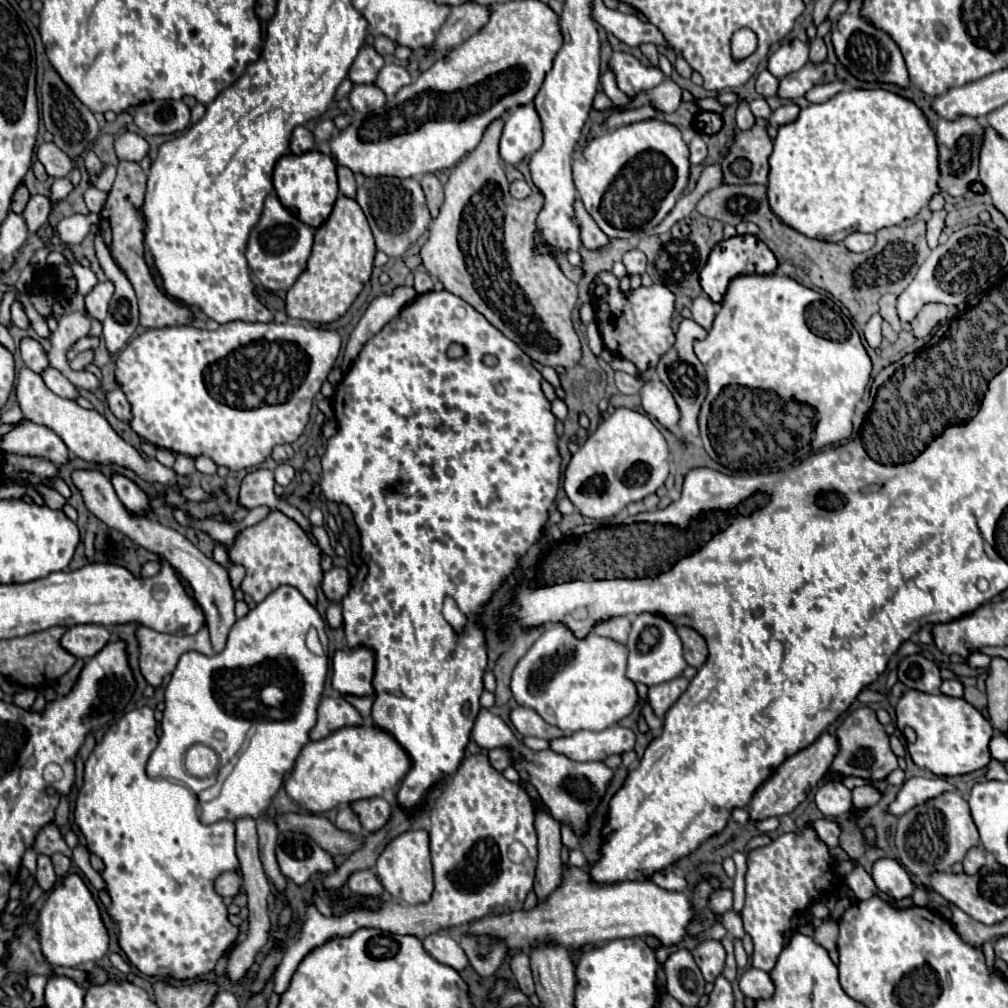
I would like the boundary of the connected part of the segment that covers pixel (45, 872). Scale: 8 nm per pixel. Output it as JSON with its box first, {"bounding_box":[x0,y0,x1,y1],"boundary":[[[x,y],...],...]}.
{"bounding_box":[36,855,56,891],"boundary":[[[38,855],[38,869],[36,869],[36,881],[38,885],[48,891],[54,887],[54,881],[56,881],[56,873],[54,873],[54,867],[52,867],[52,861],[48,855]]]}

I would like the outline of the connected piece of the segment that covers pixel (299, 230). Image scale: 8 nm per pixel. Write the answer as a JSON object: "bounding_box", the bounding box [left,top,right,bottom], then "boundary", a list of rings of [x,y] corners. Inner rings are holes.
{"bounding_box":[246,193,314,291],"boundary":[[[270,193],[266,203],[264,203],[264,213],[256,227],[248,235],[246,243],[246,261],[250,271],[258,277],[258,281],[270,289],[270,291],[280,291],[280,289],[290,289],[292,283],[298,279],[298,275],[306,269],[306,261],[312,251],[312,241],[314,241],[314,229],[308,227],[306,223],[300,223],[276,197],[276,193]]]}

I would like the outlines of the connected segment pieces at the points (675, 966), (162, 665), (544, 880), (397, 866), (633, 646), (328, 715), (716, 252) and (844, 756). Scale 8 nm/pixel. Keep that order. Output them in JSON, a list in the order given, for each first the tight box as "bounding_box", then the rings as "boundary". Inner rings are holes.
[{"bounding_box":[664,949,704,1007],"boundary":[[[686,949],[672,953],[664,965],[668,993],[684,1007],[696,1007],[704,995],[704,977]]]},{"bounding_box":[136,627,214,687],"boundary":[[[138,627],[136,635],[140,641],[142,675],[154,687],[160,687],[162,679],[174,671],[182,653],[198,651],[204,655],[214,655],[206,627],[200,629],[196,635],[186,637],[158,633],[148,627]]]},{"bounding_box":[534,805,562,899],"boundary":[[[538,805],[534,809],[534,827],[538,833],[538,867],[534,879],[534,891],[538,899],[546,899],[562,879],[562,859],[560,859],[560,823],[548,815],[548,807]]]},{"bounding_box":[376,829,432,905],"boundary":[[[412,829],[394,837],[376,861],[376,875],[380,877],[384,889],[392,897],[404,899],[412,905],[428,901],[432,895],[432,863],[430,863],[430,849],[428,849],[428,831]]]},{"bounding_box":[628,613,686,685],"boundary":[[[640,613],[632,621],[632,631],[628,637],[628,677],[634,683],[644,683],[644,685],[658,685],[670,679],[676,679],[682,675],[686,669],[684,665],[684,653],[682,653],[682,641],[676,633],[676,627],[668,623],[662,615],[652,615],[652,613]]]},{"bounding_box":[308,697,362,741],"boundary":[[[324,697],[318,705],[316,727],[308,733],[312,741],[324,739],[332,731],[348,725],[362,725],[360,713],[342,697]]]},{"bounding_box":[700,235,778,303],"boundary":[[[736,235],[730,239],[724,239],[716,243],[716,247],[710,251],[706,267],[700,271],[700,285],[708,293],[708,297],[716,303],[722,301],[728,283],[738,275],[754,275],[754,273],[772,273],[778,267],[778,259],[768,249],[764,241],[760,241],[754,235]]]},{"bounding_box":[832,707,898,781],"boundary":[[[860,707],[842,721],[842,725],[838,727],[838,743],[840,743],[840,751],[834,757],[832,771],[840,775],[846,777],[854,775],[868,781],[878,781],[878,779],[886,779],[888,773],[898,767],[898,759],[890,749],[888,735],[870,707]]]}]

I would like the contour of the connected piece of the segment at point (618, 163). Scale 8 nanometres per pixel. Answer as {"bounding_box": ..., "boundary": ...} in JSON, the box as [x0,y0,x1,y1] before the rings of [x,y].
{"bounding_box":[574,119,690,239],"boundary":[[[662,119],[636,121],[614,131],[592,139],[582,155],[574,161],[574,185],[584,201],[586,211],[592,215],[596,225],[610,237],[622,239],[626,231],[650,231],[672,211],[678,197],[684,193],[690,179],[690,161],[688,145],[682,139],[682,133],[676,125]]]}

